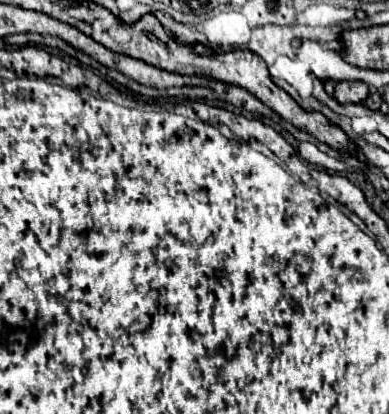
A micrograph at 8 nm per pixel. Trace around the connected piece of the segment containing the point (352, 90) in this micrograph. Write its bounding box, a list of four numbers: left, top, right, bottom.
[334,82,368,104]

